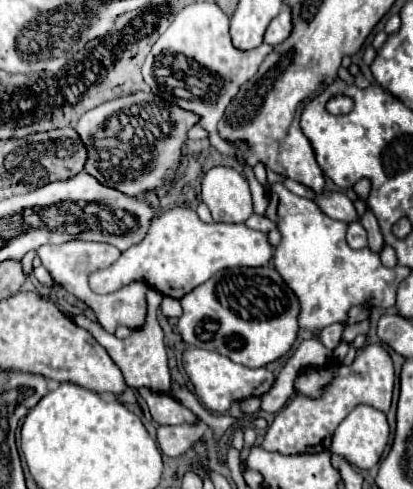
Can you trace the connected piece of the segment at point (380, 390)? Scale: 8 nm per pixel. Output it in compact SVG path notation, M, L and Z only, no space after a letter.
M378 343L366 345L358 351L352 365L340 365L336 369L334 379L324 387L320 397L312 399L302 393L292 397L268 427L266 437L262 441L262 449L276 451L282 455L328 451L334 429L356 405L366 403L386 413L390 409L392 389L394 389L394 367L390 353Z

